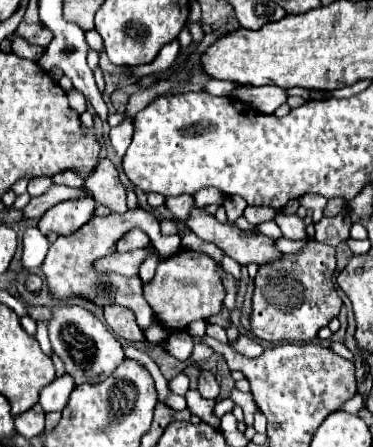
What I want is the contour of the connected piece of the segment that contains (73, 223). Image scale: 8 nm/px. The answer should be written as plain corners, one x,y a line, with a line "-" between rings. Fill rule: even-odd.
87,196
85,200
63,202
47,210
47,214
41,216
37,228
49,240
57,236
69,236
91,220
93,210
95,210
95,200
91,196

